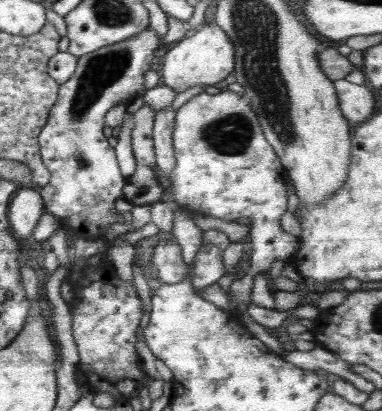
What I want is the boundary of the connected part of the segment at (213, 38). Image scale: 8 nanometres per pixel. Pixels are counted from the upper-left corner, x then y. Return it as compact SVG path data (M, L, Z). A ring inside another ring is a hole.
M206 22L204 26L197 27L195 30L196 32L193 36L189 36L189 38L184 37L178 43L172 44L174 46L167 50L165 56L159 61L163 65L160 84L170 86L176 91L176 94L197 86L197 84L202 86L217 84L221 80L225 80L234 71L235 49L227 34L214 22Z

